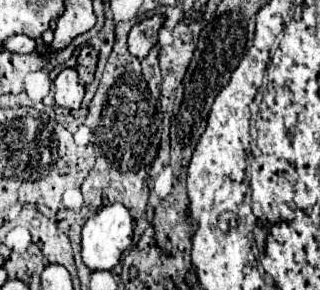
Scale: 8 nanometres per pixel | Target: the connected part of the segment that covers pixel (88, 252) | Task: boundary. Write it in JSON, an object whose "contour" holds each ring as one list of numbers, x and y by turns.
{"contour":[[112,203,98,209,82,227,82,261,90,271,112,269,122,253,132,245,132,217,122,203]]}

